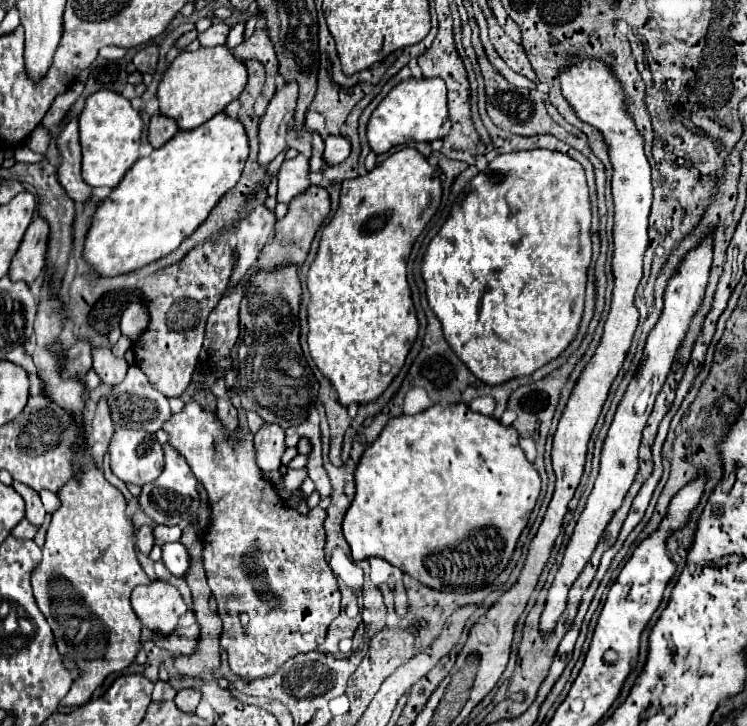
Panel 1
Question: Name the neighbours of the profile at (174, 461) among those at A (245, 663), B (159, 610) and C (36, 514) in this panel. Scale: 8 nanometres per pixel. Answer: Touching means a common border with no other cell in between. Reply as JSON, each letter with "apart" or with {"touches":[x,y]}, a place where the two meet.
{"A":{"touches":[185,460]},"B":"apart","C":"apart"}

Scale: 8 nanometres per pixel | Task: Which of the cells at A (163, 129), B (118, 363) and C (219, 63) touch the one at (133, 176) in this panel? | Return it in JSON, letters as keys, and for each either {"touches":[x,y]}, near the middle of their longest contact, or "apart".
{"A":{"touches":[167,141]},"B":"apart","C":{"touches":[201,124]}}

